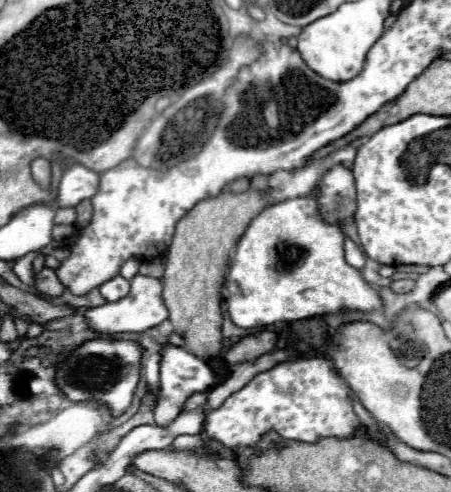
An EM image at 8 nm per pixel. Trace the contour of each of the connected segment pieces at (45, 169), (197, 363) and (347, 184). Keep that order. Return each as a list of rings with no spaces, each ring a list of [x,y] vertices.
[[[35,159],[33,165],[33,179],[41,189],[51,189],[51,165],[47,159]]]
[[[165,345],[161,355],[163,355],[163,359],[161,359],[161,389],[159,389],[157,405],[155,405],[155,423],[167,425],[183,411],[185,401],[193,393],[209,391],[217,379],[215,379],[213,369],[207,365],[207,361],[203,361],[201,357],[197,357],[193,353],[187,353],[187,349],[183,349],[183,347]]]
[[[343,163],[331,167],[319,181],[317,207],[325,223],[343,227],[347,219],[353,219],[357,211],[355,179],[351,169],[347,169]]]

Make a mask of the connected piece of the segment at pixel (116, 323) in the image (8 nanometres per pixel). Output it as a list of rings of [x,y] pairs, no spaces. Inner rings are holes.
[[[135,275],[131,279],[131,293],[125,299],[119,299],[115,303],[105,303],[101,307],[93,307],[85,313],[85,319],[93,331],[115,335],[115,333],[135,333],[135,331],[147,331],[151,327],[161,325],[167,319],[167,307],[163,305],[161,297],[161,281],[147,275]]]

